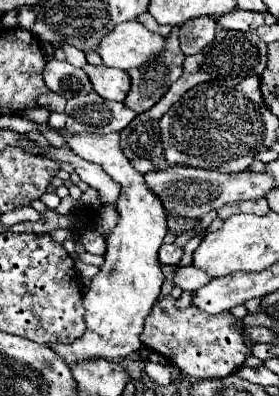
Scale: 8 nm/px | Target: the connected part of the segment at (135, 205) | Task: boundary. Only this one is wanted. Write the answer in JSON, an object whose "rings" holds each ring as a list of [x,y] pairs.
{"rings":[[[82,132],[82,134],[64,134],[64,140],[66,140],[66,146],[72,152],[76,152],[84,160],[100,164],[102,170],[114,182],[118,182],[122,186],[118,202],[116,202],[118,224],[104,238],[106,240],[104,264],[100,266],[100,272],[92,278],[92,282],[90,282],[90,286],[88,286],[88,290],[82,298],[84,308],[86,308],[86,318],[84,318],[86,332],[68,346],[56,346],[55,348],[55,343],[50,344],[54,352],[58,356],[62,356],[62,360],[68,366],[74,366],[78,362],[96,360],[96,358],[124,358],[124,356],[130,356],[132,352],[138,352],[142,348],[140,334],[142,334],[142,328],[144,328],[144,318],[150,314],[154,302],[158,300],[160,286],[164,282],[164,274],[162,274],[160,262],[158,262],[158,248],[162,246],[162,240],[168,234],[168,228],[166,228],[166,210],[164,210],[160,198],[154,192],[148,190],[144,176],[140,172],[136,172],[134,166],[130,164],[130,160],[122,154],[122,148],[118,144],[120,142],[118,134],[88,134],[88,132]]]}

